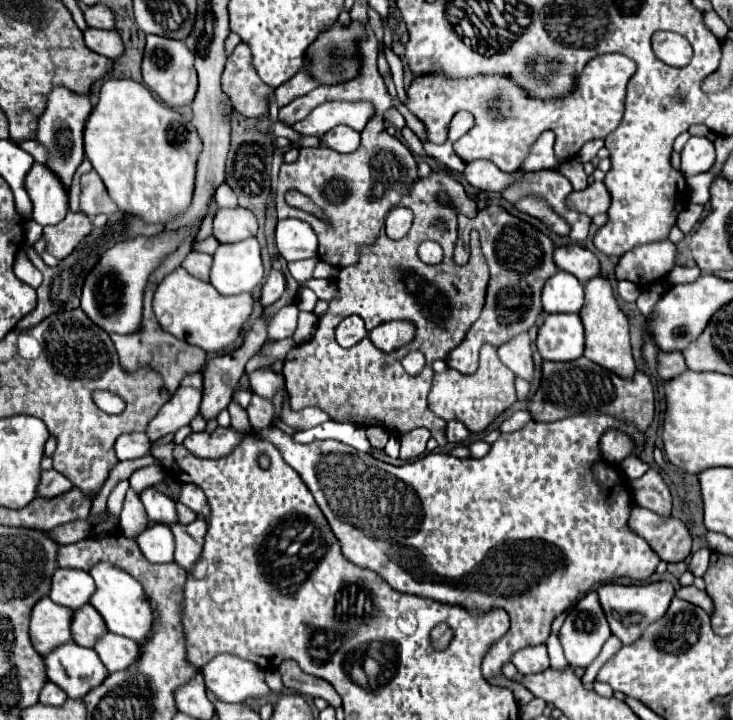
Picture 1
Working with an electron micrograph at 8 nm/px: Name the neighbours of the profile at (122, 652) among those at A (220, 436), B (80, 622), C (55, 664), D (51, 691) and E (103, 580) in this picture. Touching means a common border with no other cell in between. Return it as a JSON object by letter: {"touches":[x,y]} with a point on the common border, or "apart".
{"A":"apart","B":{"touches":[99,638]},"C":{"touches":[101,660]},"D":"apart","E":{"touches":[124,636]}}

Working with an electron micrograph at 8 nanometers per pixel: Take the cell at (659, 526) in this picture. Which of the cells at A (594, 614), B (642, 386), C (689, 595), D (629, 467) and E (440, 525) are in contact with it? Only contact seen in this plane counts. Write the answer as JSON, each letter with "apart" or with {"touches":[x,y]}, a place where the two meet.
{"A":"apart","B":"apart","C":"apart","D":"apart","E":{"touches":[641,536]}}

